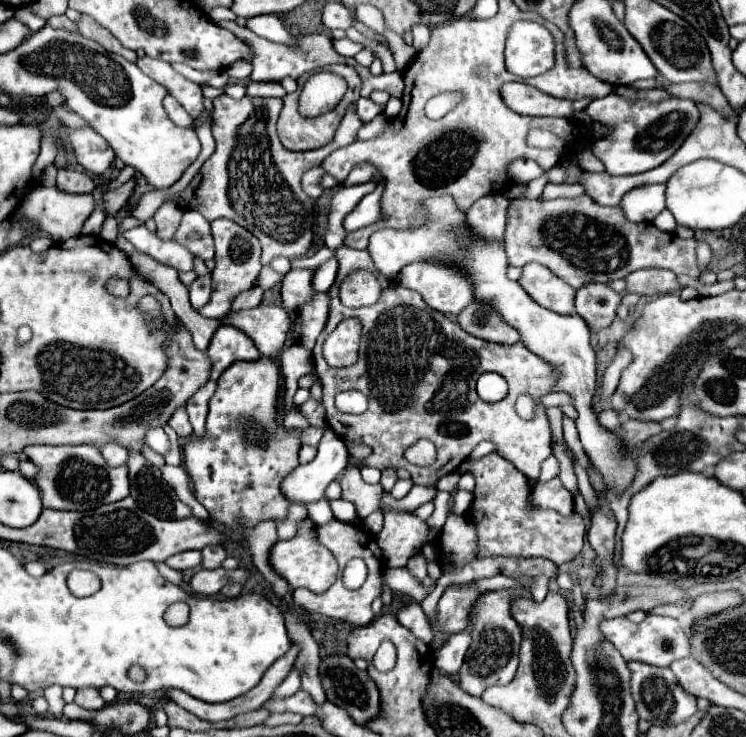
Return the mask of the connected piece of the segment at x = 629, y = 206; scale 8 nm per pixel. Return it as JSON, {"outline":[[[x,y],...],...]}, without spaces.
{"outline":[[[667,183],[631,189],[621,201],[627,219],[633,223],[651,223],[665,209],[665,189]]]}

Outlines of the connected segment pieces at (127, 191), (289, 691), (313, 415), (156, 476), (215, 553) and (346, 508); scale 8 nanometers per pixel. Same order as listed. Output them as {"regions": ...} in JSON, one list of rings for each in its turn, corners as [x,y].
{"regions":[[[[131,179],[131,181],[127,181],[121,189],[113,191],[111,195],[105,195],[105,197],[103,197],[103,201],[105,201],[105,213],[107,213],[107,215],[115,215],[119,209],[123,209],[123,207],[129,203],[133,191],[135,191],[135,185],[137,185],[137,181]]],[[[293,668],[290,674],[276,688],[273,697],[287,697],[293,695],[301,688],[300,672],[297,668]]],[[[309,399],[307,403],[303,403],[301,407],[297,407],[299,413],[309,421],[311,427],[323,427],[325,425],[325,411],[323,405],[315,399]]],[[[129,453],[129,481],[131,481],[131,497],[153,513],[159,519],[185,519],[191,515],[191,509],[179,501],[175,491],[167,487],[161,477],[161,471],[153,467],[141,453]]],[[[205,547],[201,553],[203,553],[203,567],[205,569],[219,569],[227,557],[223,547]]],[[[337,499],[337,501],[331,501],[331,509],[333,509],[333,515],[335,519],[339,521],[353,521],[357,519],[357,511],[355,511],[355,505],[349,503],[349,501],[343,501],[343,499]]]]}

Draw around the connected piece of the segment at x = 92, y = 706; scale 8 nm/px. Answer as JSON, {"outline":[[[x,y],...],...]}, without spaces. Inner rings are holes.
{"outline":[[[87,687],[87,689],[79,689],[77,695],[75,695],[75,703],[83,709],[89,709],[89,711],[97,711],[97,709],[103,709],[105,707],[105,701],[101,699],[99,691]]]}

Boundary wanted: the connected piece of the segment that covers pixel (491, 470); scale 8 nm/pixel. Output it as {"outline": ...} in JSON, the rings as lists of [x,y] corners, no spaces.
{"outline":[[[489,453],[477,461],[463,461],[459,473],[471,473],[477,481],[475,501],[469,519],[477,525],[479,533],[479,557],[493,555],[519,555],[519,557],[545,557],[557,565],[563,565],[577,557],[585,541],[585,521],[581,515],[557,515],[557,511],[533,509],[529,505],[531,487],[527,477],[517,471],[499,453]]]}

